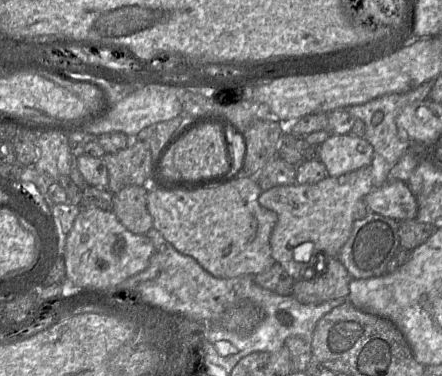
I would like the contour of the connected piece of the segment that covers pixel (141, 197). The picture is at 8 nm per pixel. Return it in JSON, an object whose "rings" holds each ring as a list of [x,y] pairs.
{"rings":[[[148,185],[126,186],[113,194],[113,212],[130,232],[146,234],[153,228],[153,218],[147,210]]]}

